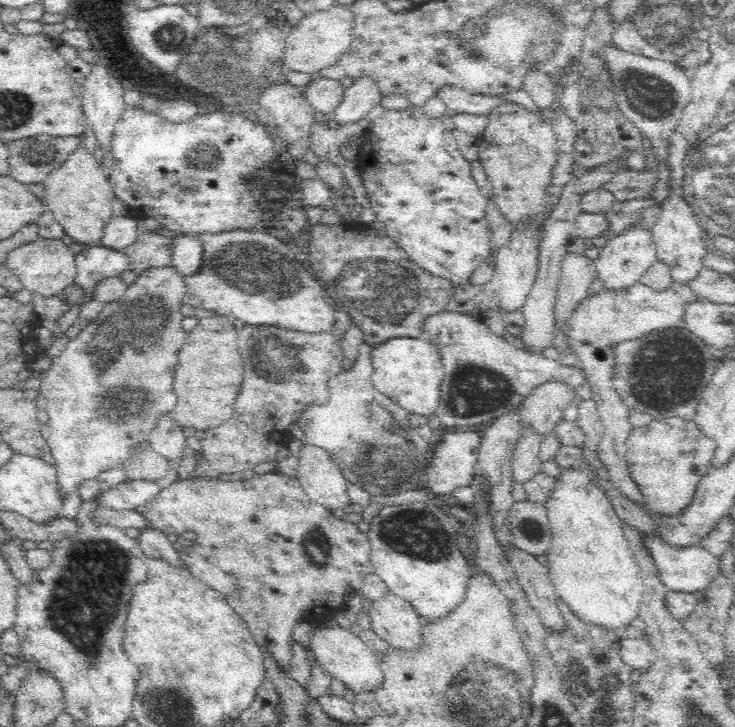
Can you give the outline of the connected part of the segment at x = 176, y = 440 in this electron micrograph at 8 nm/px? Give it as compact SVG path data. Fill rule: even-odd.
M162 414L158 418L158 424L150 430L148 440L154 450L170 461L178 461L181 449L187 444L184 431L170 414Z

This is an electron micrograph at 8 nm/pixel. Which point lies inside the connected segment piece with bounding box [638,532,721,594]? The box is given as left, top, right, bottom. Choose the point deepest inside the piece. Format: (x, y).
(687, 569)

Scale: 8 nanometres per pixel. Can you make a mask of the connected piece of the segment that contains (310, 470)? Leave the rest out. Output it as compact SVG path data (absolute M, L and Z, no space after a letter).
M303 440L296 478L306 494L328 509L344 507L348 500L347 479L332 456L321 447Z

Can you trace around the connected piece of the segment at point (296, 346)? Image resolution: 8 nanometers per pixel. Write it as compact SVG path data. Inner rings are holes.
M248 325L238 330L237 334L240 354L244 354L244 386L236 400L232 420L204 432L204 438L200 440L202 456L190 474L192 481L218 479L222 474L242 474L244 470L254 469L258 464L274 462L279 447L274 438L270 439L270 434L276 431L276 438L284 438L284 432L290 431L292 420L298 420L308 402L325 402L328 382L341 371L343 352L330 331L282 330L280 326Z

